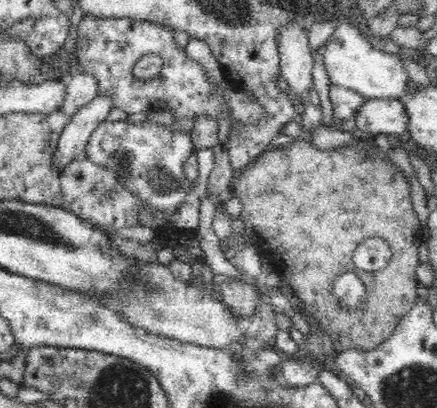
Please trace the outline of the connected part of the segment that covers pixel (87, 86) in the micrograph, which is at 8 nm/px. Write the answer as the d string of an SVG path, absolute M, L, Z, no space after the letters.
M78 71L65 79L67 81L66 99L60 110L69 117L69 120L81 107L87 106L95 97L97 93L97 78L87 72Z

